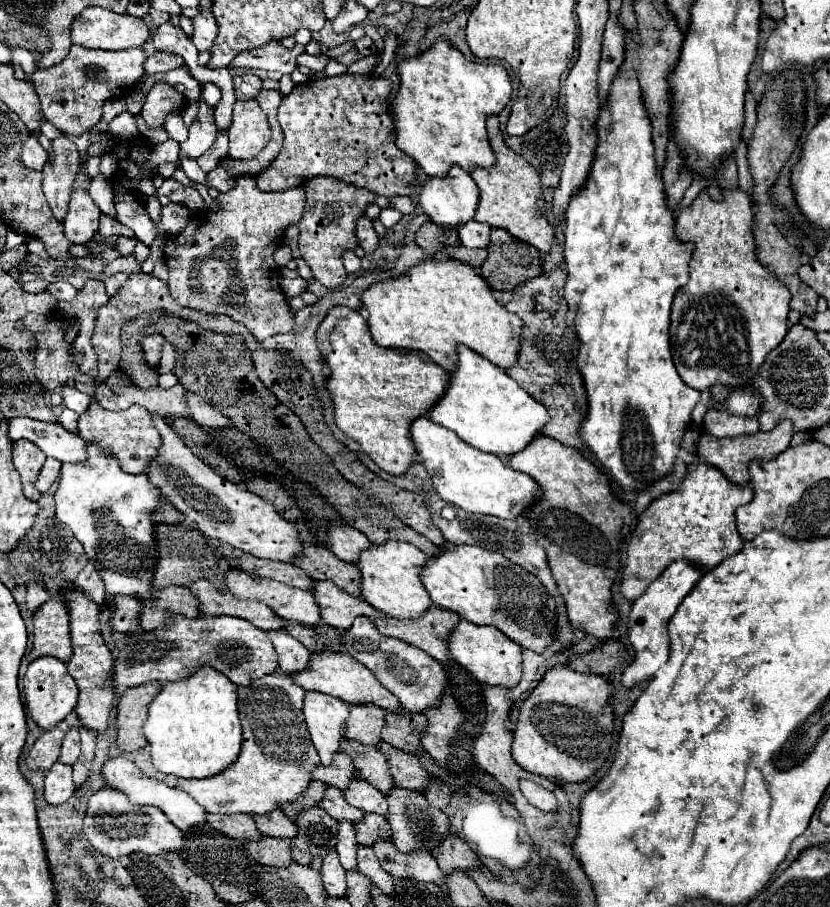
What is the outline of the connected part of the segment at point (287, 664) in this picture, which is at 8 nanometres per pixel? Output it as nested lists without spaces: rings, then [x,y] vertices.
[[[270,630],[266,634],[268,634],[270,642],[274,644],[278,664],[280,664],[280,670],[284,674],[294,674],[294,672],[306,668],[310,652],[296,638],[288,636],[284,630],[276,630],[276,632]]]

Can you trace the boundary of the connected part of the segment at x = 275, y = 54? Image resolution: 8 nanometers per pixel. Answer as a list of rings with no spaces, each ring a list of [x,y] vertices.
[[[274,42],[238,54],[230,68],[262,68],[262,70],[276,70],[282,74],[290,74],[296,68],[296,58],[280,42]]]

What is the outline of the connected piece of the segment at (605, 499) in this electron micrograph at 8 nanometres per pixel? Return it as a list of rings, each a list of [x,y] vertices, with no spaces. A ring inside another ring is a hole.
[[[536,436],[522,452],[508,456],[508,466],[518,472],[528,474],[542,490],[542,500],[538,498],[536,504],[530,506],[530,510],[526,512],[526,518],[528,518],[538,542],[546,550],[550,572],[552,572],[552,578],[556,580],[558,590],[566,602],[566,612],[568,612],[570,624],[598,640],[610,638],[612,626],[618,620],[618,612],[612,604],[610,588],[612,588],[612,582],[620,568],[616,552],[618,552],[618,546],[622,540],[624,518],[630,516],[630,508],[612,496],[608,478],[590,460],[586,460],[578,448],[560,444],[554,438]]]

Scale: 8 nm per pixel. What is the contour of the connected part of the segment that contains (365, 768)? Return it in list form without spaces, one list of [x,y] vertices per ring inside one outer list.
[[[342,738],[340,750],[352,758],[354,766],[358,768],[358,776],[374,784],[380,792],[386,794],[394,786],[386,758],[376,746],[366,746],[362,742]]]

